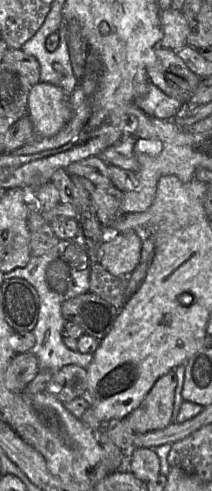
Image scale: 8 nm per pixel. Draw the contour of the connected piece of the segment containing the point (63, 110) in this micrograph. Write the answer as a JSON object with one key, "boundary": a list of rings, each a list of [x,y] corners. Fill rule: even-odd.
{"boundary":[[[38,82],[29,92],[28,114],[36,135],[54,136],[72,118],[70,96],[56,85]]]}

